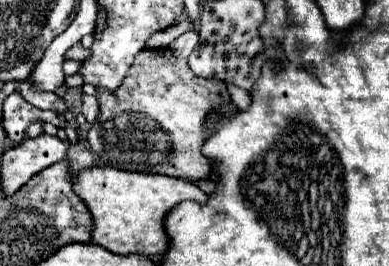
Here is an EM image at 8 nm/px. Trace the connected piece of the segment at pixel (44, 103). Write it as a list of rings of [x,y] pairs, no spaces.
[[[24,79],[20,83],[20,95],[34,107],[38,109],[48,109],[48,111],[56,111],[56,113],[64,113],[66,111],[66,103],[64,99],[56,97],[54,93],[46,93],[46,91],[36,91],[30,83],[30,79]]]

